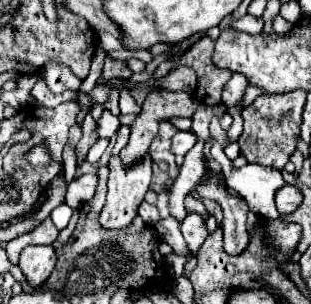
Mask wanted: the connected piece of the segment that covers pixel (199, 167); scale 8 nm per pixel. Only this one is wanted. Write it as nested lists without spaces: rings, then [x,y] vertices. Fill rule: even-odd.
[[[199,140],[193,150],[185,156],[185,162],[181,166],[179,178],[175,180],[173,188],[171,188],[171,196],[169,196],[169,206],[171,206],[171,214],[175,220],[183,220],[187,216],[185,208],[183,208],[183,200],[185,196],[193,190],[193,186],[197,184],[197,178],[203,178],[205,174],[205,154],[203,154],[203,146],[205,142]]]

